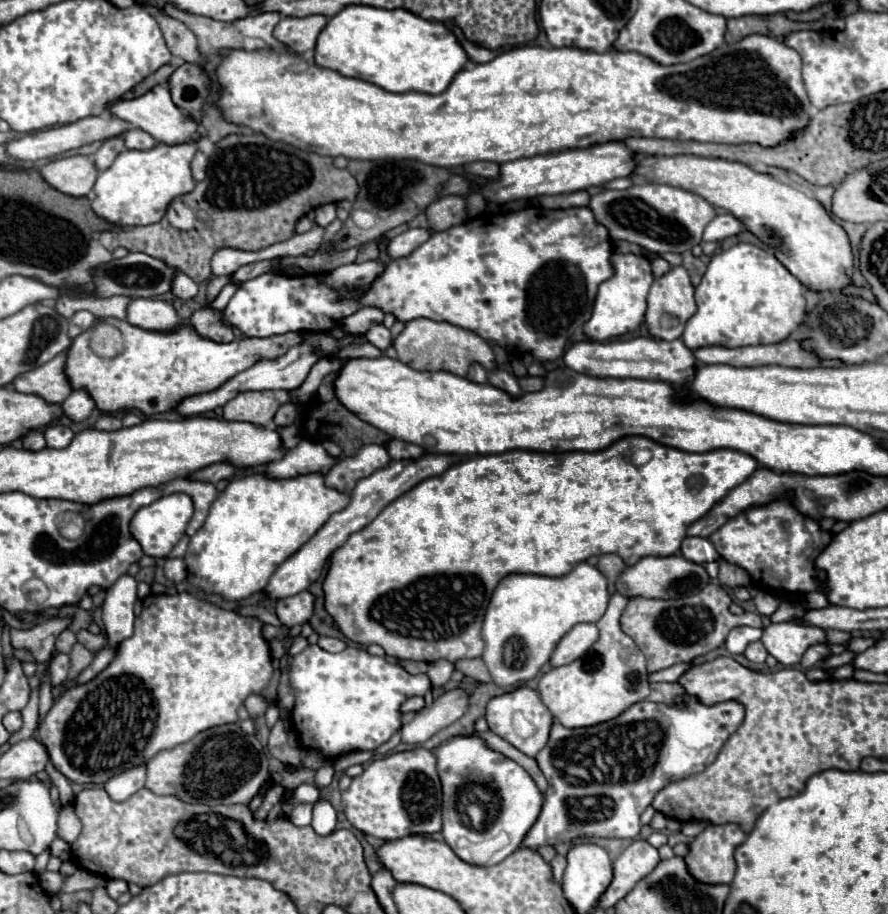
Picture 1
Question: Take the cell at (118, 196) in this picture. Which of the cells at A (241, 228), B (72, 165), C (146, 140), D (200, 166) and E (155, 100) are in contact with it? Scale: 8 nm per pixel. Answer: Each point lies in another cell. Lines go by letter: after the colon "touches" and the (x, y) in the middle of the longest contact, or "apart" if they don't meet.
A: touches (190, 191)
B: touches (94, 182)
C: touches (142, 149)
D: touches (190, 166)
E: touches (178, 142)

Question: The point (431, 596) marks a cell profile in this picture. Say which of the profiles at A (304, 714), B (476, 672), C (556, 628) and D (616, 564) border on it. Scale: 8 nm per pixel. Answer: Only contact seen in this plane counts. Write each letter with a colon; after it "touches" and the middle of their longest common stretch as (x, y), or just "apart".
A: touches (392, 659)
B: touches (467, 657)
C: touches (518, 573)
D: touches (616, 554)

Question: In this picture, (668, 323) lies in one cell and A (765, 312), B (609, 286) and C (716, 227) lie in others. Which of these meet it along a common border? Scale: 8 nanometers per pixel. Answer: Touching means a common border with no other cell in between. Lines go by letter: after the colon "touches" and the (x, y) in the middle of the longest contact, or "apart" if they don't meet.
A: touches (693, 314)
B: touches (646, 301)
C: apart

